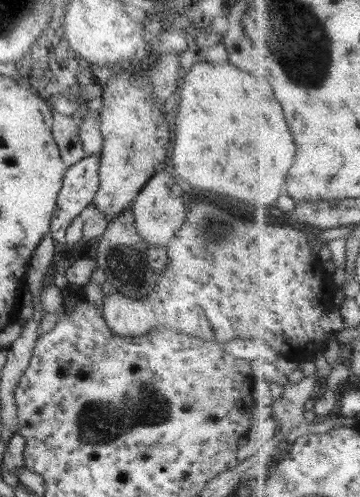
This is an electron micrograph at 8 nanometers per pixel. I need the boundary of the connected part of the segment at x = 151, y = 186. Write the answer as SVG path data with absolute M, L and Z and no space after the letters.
M162 168L150 178L133 202L133 213L137 231L142 240L148 245L165 247L186 220L186 204L184 204L180 186L176 186L174 176L170 176Z

